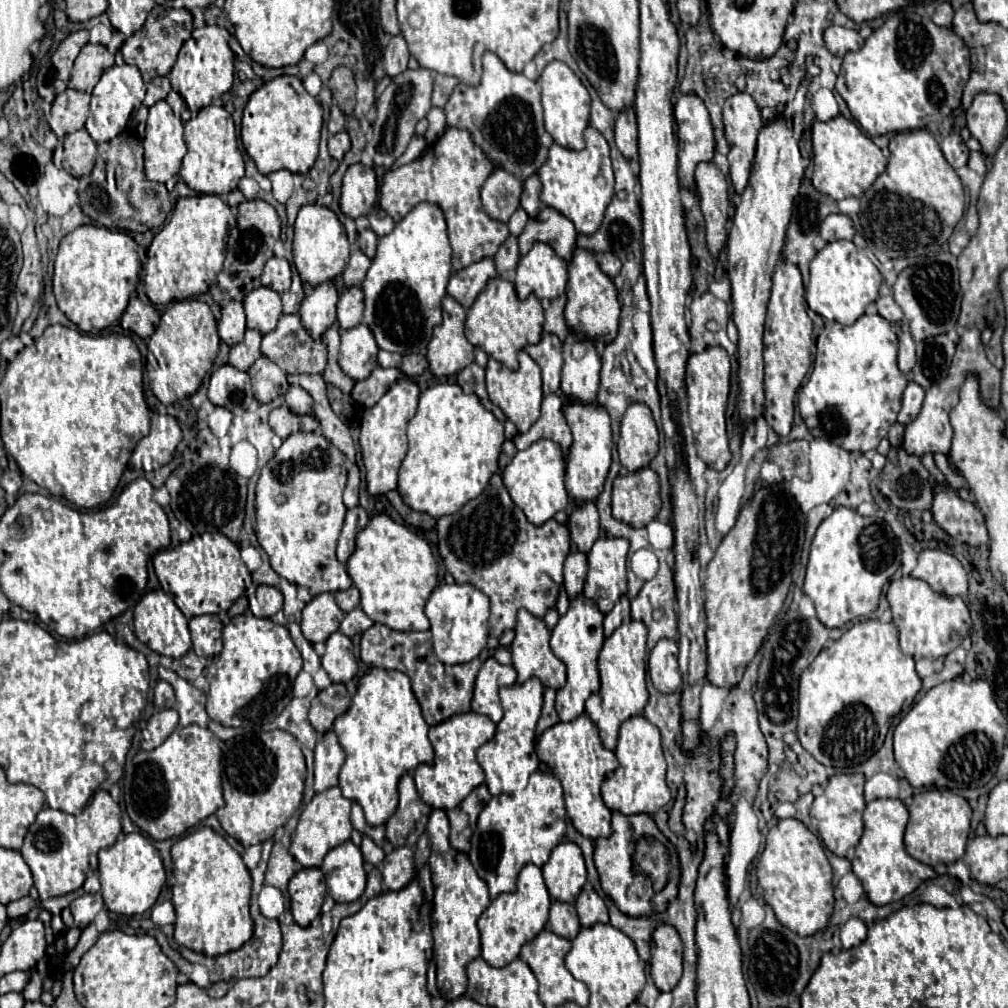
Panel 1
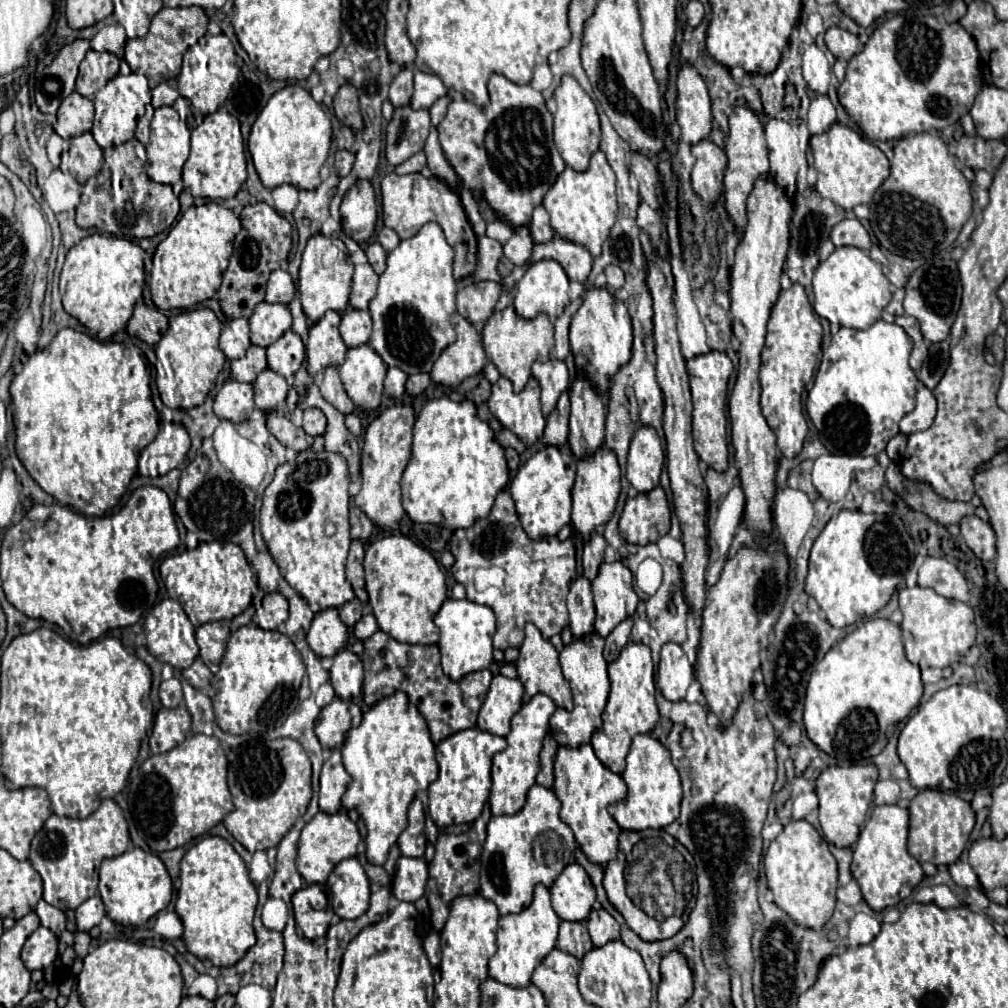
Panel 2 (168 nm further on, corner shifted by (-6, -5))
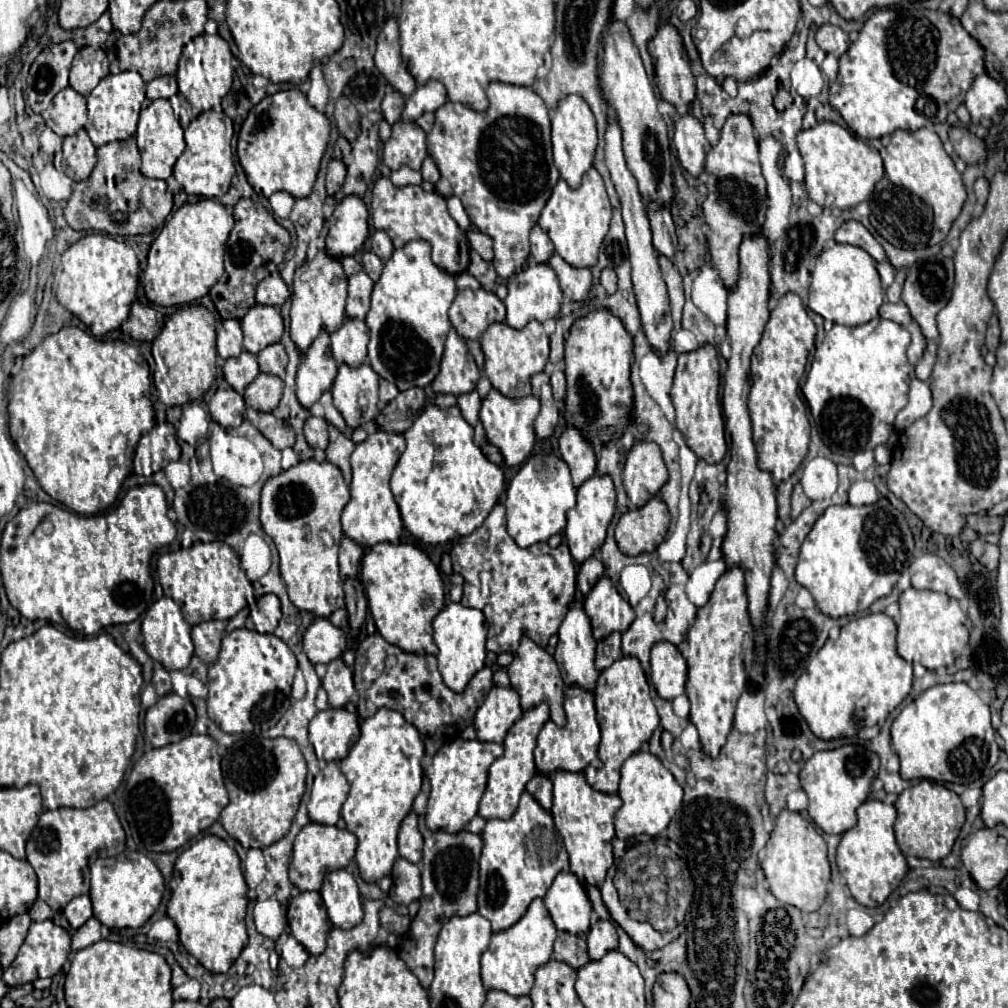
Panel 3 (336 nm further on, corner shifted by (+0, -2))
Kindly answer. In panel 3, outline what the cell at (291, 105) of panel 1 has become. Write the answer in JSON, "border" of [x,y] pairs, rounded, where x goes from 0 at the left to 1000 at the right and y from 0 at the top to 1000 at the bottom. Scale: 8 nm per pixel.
{"border":[[[297,88],[263,96],[245,114],[235,138],[235,156],[251,189],[261,195],[269,195],[273,189],[285,189],[293,197],[305,195],[314,178],[326,132],[326,118],[309,106]]]}

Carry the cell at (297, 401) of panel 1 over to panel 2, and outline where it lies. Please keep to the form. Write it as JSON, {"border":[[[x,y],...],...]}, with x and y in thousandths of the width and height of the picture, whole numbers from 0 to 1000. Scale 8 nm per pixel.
{"border":[[[305,405],[301,407],[301,427],[309,433],[316,433],[322,429],[324,417],[316,405]]]}

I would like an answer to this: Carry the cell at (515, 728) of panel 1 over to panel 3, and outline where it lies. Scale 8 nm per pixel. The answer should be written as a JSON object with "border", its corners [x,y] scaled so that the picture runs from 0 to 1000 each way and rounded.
{"border":[[[537,697],[537,699],[521,705],[519,711],[505,723],[505,727],[501,731],[501,737],[499,737],[499,741],[501,741],[499,751],[493,753],[485,761],[483,783],[481,783],[481,787],[477,791],[477,797],[475,797],[475,809],[479,813],[503,813],[511,807],[515,791],[521,785],[523,775],[533,767],[531,755],[529,755],[529,743],[533,739],[533,729],[543,715],[545,715],[545,701],[541,697]]]}

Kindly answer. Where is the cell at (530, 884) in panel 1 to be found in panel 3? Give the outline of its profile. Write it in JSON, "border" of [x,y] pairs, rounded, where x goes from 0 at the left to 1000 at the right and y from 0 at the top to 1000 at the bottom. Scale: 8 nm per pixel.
{"border":[[[531,892],[525,898],[523,906],[509,920],[501,922],[501,924],[495,924],[495,926],[489,926],[487,938],[477,949],[479,979],[483,983],[495,981],[495,983],[501,983],[509,989],[525,987],[525,983],[529,979],[529,973],[531,973],[533,959],[547,953],[551,930],[553,930],[553,922],[549,918],[547,910],[545,910],[545,904],[541,902],[537,892]]]}

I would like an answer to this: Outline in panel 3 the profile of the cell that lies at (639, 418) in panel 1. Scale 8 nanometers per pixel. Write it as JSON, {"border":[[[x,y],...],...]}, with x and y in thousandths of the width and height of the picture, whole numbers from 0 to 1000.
{"border":[[[630,439],[618,465],[618,483],[626,503],[638,503],[662,479],[662,463],[650,439]]]}

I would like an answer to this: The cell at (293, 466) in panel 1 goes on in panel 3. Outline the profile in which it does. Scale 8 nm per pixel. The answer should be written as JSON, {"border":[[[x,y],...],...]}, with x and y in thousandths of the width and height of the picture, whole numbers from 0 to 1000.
{"border":[[[313,455],[299,457],[267,475],[259,487],[259,523],[277,547],[277,564],[285,578],[287,594],[295,604],[307,606],[313,612],[326,612],[332,604],[342,602],[334,549],[340,535],[336,515],[346,495],[346,483],[338,467],[326,457],[314,459]]]}

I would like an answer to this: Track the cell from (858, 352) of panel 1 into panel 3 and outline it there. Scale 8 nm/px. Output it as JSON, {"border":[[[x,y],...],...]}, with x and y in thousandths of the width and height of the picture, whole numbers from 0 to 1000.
{"border":[[[868,314],[852,324],[826,322],[826,326],[818,332],[816,340],[811,344],[809,356],[801,370],[797,392],[803,400],[807,418],[811,422],[816,439],[826,449],[846,453],[850,447],[868,445],[870,441],[880,439],[882,432],[886,430],[888,412],[900,402],[902,380],[908,374],[906,362],[900,358],[898,352],[902,338],[904,338],[902,330],[892,320],[874,314]]]}

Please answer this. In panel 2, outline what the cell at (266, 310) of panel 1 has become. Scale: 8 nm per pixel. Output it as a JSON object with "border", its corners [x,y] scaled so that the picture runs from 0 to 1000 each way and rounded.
{"border":[[[259,300],[247,315],[249,323],[249,341],[267,343],[275,339],[283,327],[289,325],[289,310],[283,302]]]}

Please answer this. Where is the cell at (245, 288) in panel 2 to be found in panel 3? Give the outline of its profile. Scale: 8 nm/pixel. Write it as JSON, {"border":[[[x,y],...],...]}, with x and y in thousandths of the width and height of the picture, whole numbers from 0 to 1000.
{"border":[[[237,197],[233,203],[231,215],[233,215],[233,225],[225,239],[223,271],[207,289],[221,316],[241,316],[245,307],[253,303],[253,285],[265,273],[275,269],[289,241],[285,227],[279,225],[267,213],[267,209],[259,201],[253,201],[251,197]]]}

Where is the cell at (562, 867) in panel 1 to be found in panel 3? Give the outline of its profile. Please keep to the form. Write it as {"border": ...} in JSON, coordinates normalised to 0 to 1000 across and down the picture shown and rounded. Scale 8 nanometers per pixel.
{"border":[[[555,866],[545,880],[539,896],[553,924],[563,924],[566,928],[582,926],[586,896],[582,892],[578,876],[568,866]]]}

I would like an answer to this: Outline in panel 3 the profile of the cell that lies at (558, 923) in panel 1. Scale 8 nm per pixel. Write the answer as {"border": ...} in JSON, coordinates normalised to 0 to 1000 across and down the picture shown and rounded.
{"border":[[[555,926],[553,932],[551,932],[549,951],[559,953],[559,955],[566,957],[568,961],[574,961],[574,959],[582,957],[584,947],[582,947],[582,932],[580,932],[580,928]]]}

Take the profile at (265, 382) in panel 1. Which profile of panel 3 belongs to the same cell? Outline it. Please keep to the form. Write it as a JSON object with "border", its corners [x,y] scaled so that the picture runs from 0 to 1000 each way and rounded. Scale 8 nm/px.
{"border":[[[257,370],[241,390],[243,402],[261,410],[269,410],[281,394],[281,384],[283,380],[277,374],[267,370]]]}

